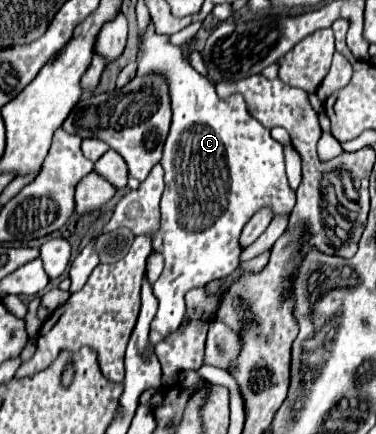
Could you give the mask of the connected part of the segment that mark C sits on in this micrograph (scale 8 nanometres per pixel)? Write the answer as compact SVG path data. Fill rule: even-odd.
M152 24L148 26L142 52L138 54L138 74L158 72L170 84L170 98L172 98L172 128L164 144L162 154L162 168L164 168L164 182L166 190L162 194L162 218L160 228L152 236L154 252L164 256L164 272L160 280L152 286L154 296L158 298L158 314L150 328L150 348L154 348L156 340L164 340L164 336L172 334L186 316L184 294L190 288L204 286L212 280L228 276L240 264L240 232L244 224L264 206L274 208L274 214L284 214L294 208L294 192L288 186L288 178L284 172L284 152L282 146L270 136L270 130L264 128L256 118L252 118L246 110L246 102L240 94L232 94L230 98L222 100L216 94L214 84L200 76L184 58L180 46L168 44L168 36L156 36L152 32Z

